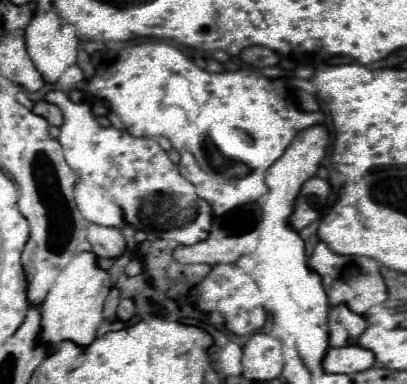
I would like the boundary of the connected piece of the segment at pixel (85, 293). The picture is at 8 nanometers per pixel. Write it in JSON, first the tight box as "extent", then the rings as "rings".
{"extent":[37,252,109,350],"rings":[[[83,252],[75,256],[57,276],[55,286],[51,288],[41,306],[41,332],[37,336],[37,342],[45,344],[49,350],[65,340],[71,340],[77,346],[89,346],[97,338],[97,328],[103,322],[103,302],[109,290],[109,272],[97,268],[95,254]]]}

